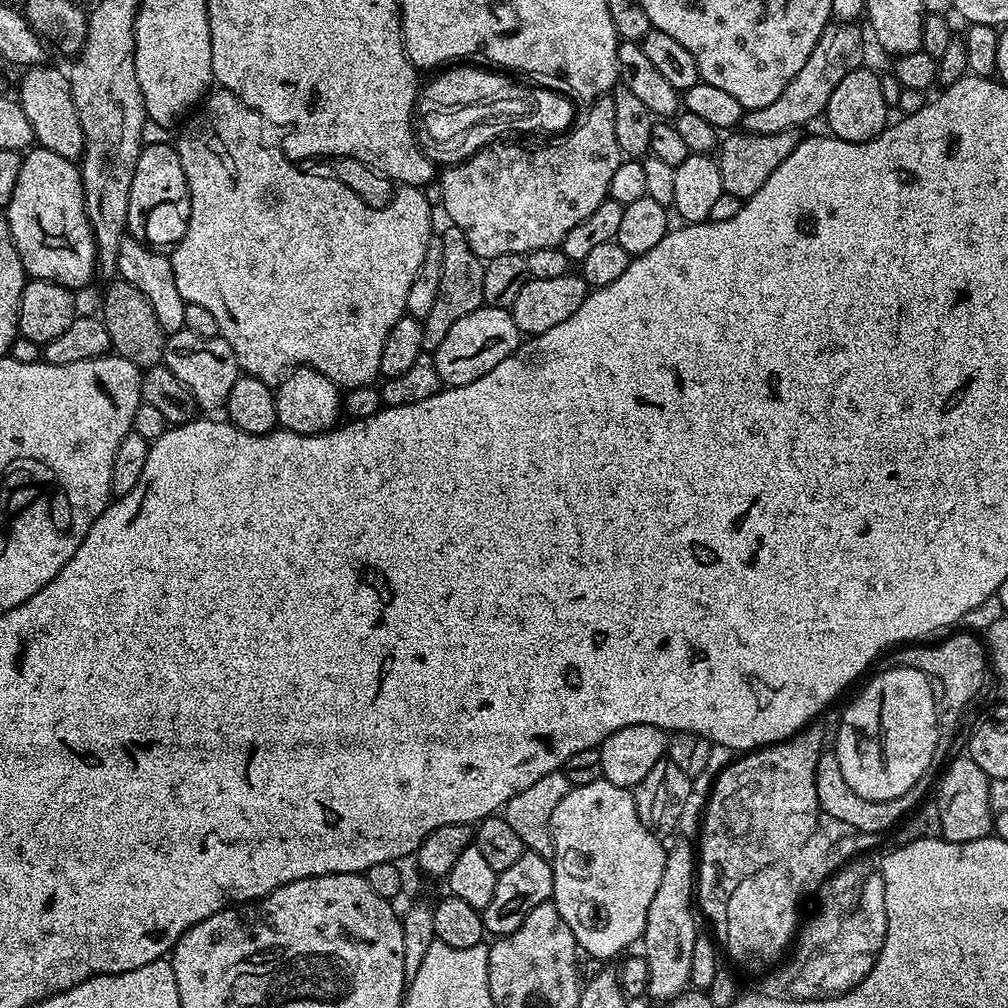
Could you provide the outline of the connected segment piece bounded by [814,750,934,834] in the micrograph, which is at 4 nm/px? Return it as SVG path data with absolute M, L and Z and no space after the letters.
M832 750L821 752L818 758L818 770L814 774L814 790L818 794L820 809L826 814L830 814L830 818L838 818L838 822L846 822L846 826L850 826L856 832L869 834L888 832L892 827L893 831L905 817L920 807L922 801L927 797L924 795L927 792L929 795L933 784L934 776L929 771L922 774L922 778L918 778L918 782L914 782L914 786L910 786L910 790L906 790L906 794L902 794L893 800L874 802L866 798L858 798L858 794L854 794L854 790L850 790L850 786L846 786L846 778L842 778L842 766L838 766L838 758L835 751Z

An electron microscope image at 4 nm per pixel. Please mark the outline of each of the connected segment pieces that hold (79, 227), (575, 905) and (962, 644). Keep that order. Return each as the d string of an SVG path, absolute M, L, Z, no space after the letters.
M39 146L33 147L31 151L29 151L27 155L25 155L20 161L18 183L14 186L14 194L6 206L6 215L8 218L8 229L12 235L12 241L18 250L20 261L22 262L25 273L27 273L31 279L49 280L55 284L61 284L61 286L64 288L79 290L79 288L84 288L88 283L91 282L92 275L97 275L98 267L96 258L96 243L94 242L94 234L92 233L92 227L88 221L86 206L84 205L84 187L80 181L80 169L75 163L73 163L73 161L62 158L62 154L54 154L54 150L46 150L45 148Z
M603 778L586 786L569 787L566 798L558 802L552 819L554 856L551 857L554 890L551 903L570 926L579 951L591 959L607 962L611 956L627 953L632 943L644 934L647 911L658 891L664 866L666 848L638 818L632 792L619 788Z
M960 630L957 636L948 636L941 644L928 644L925 648L916 649L916 646L904 646L899 649L895 663L900 666L919 668L927 672L939 689L938 700L948 712L960 712L976 696L976 691L984 684L984 664L986 668L986 648L976 640L975 635Z

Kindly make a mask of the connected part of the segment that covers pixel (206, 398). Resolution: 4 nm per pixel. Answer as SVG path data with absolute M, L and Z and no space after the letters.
M187 330L173 332L165 339L162 363L174 373L178 382L182 382L182 386L186 386L186 390L190 390L201 409L223 409L230 398L230 389L242 375L238 358L234 358L234 350L230 350L221 336L202 338Z

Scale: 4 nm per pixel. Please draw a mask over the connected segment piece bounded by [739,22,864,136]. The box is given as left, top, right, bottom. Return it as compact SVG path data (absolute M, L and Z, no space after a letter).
M832 22L825 28L822 38L818 38L818 46L810 50L810 58L802 65L802 70L794 74L794 78L770 102L770 106L753 108L745 111L739 127L750 134L766 134L773 136L779 132L790 132L799 129L799 124L808 124L825 115L830 102L830 94L834 94L834 86L846 78L855 68L861 67L864 56L864 44L860 41L860 32L852 22Z

